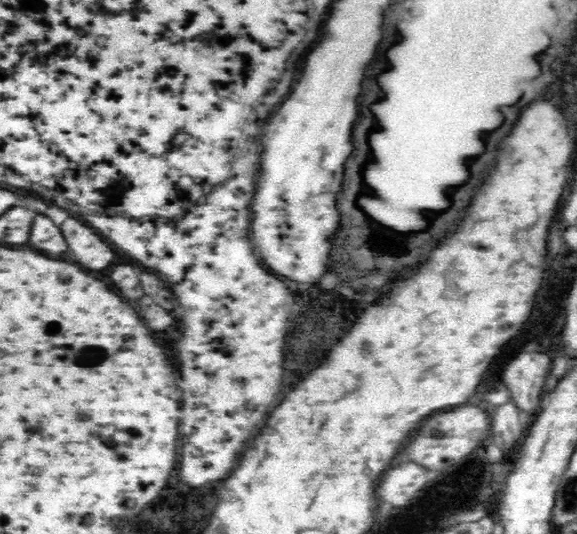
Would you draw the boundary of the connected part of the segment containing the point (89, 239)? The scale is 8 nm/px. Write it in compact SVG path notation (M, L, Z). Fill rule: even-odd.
M66 219L60 229L74 261L88 265L90 271L102 271L114 263L116 253L90 227L76 219Z

